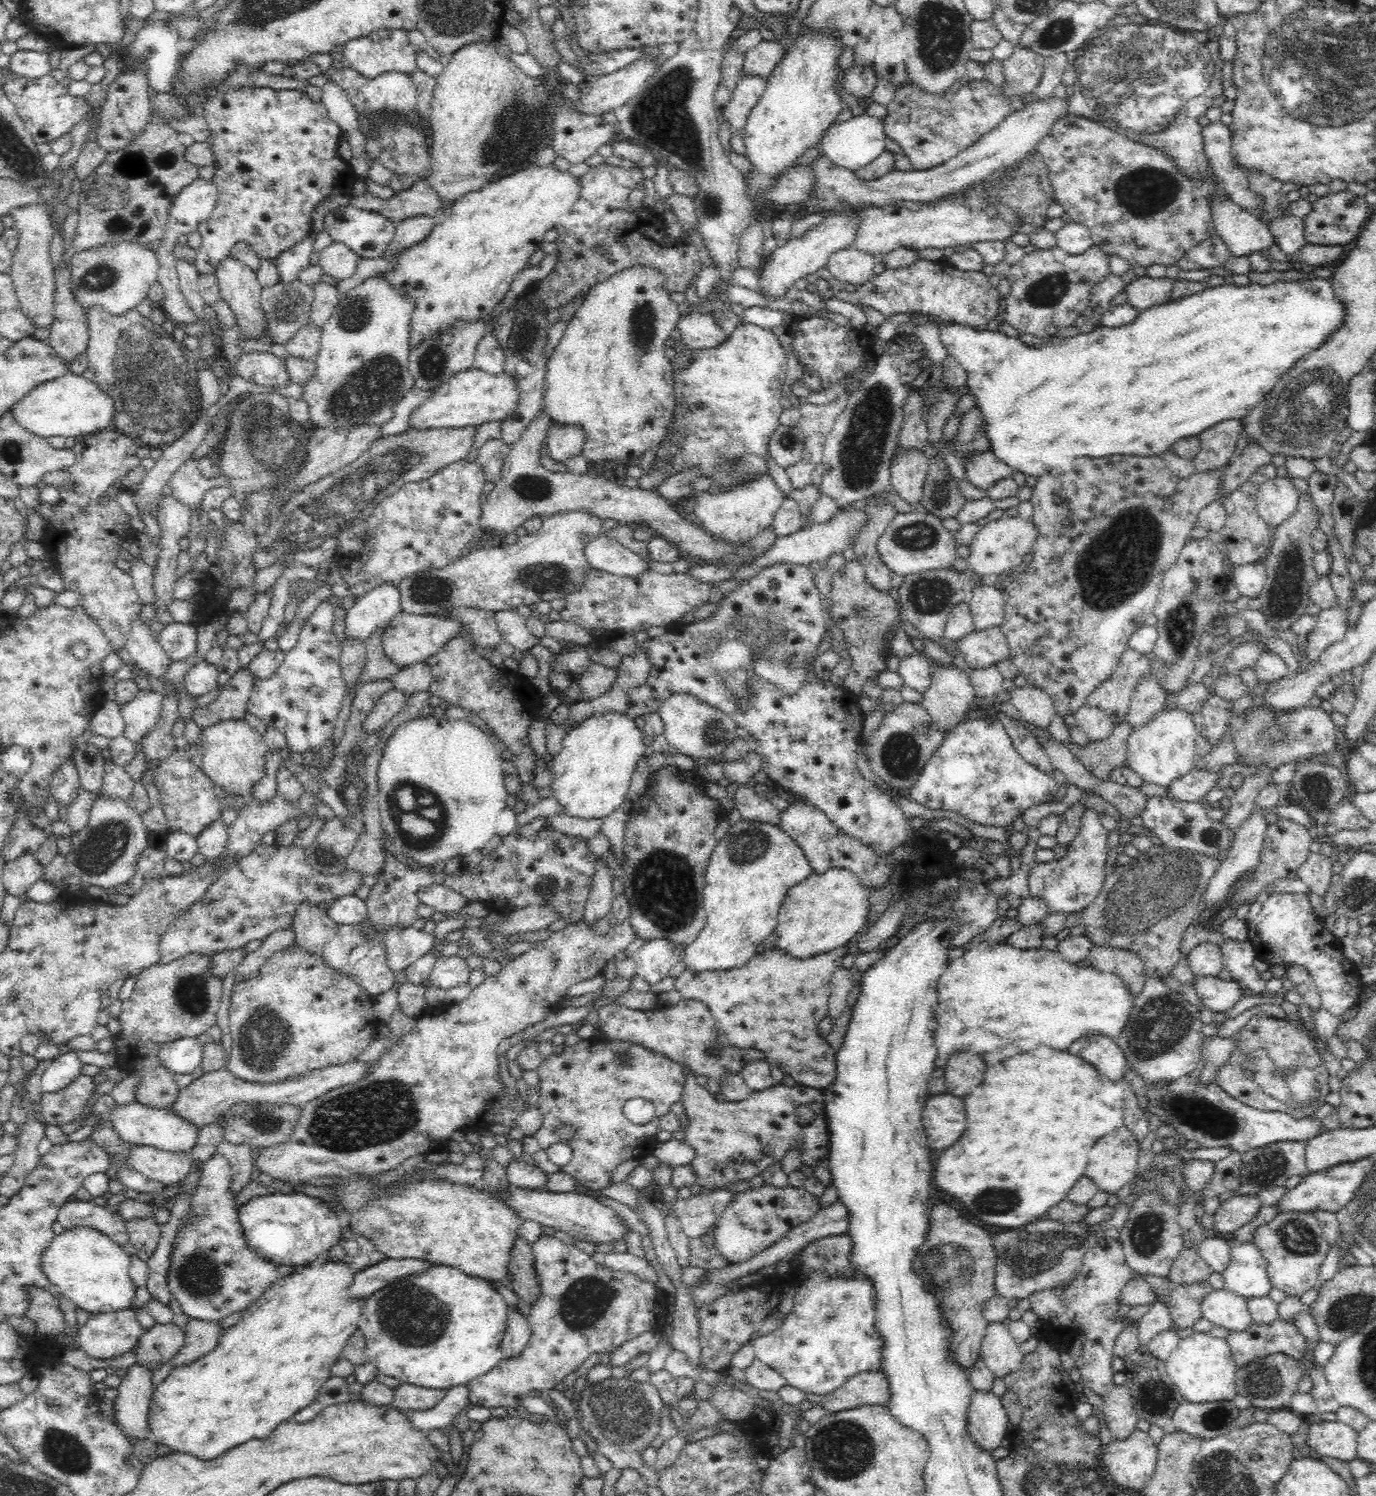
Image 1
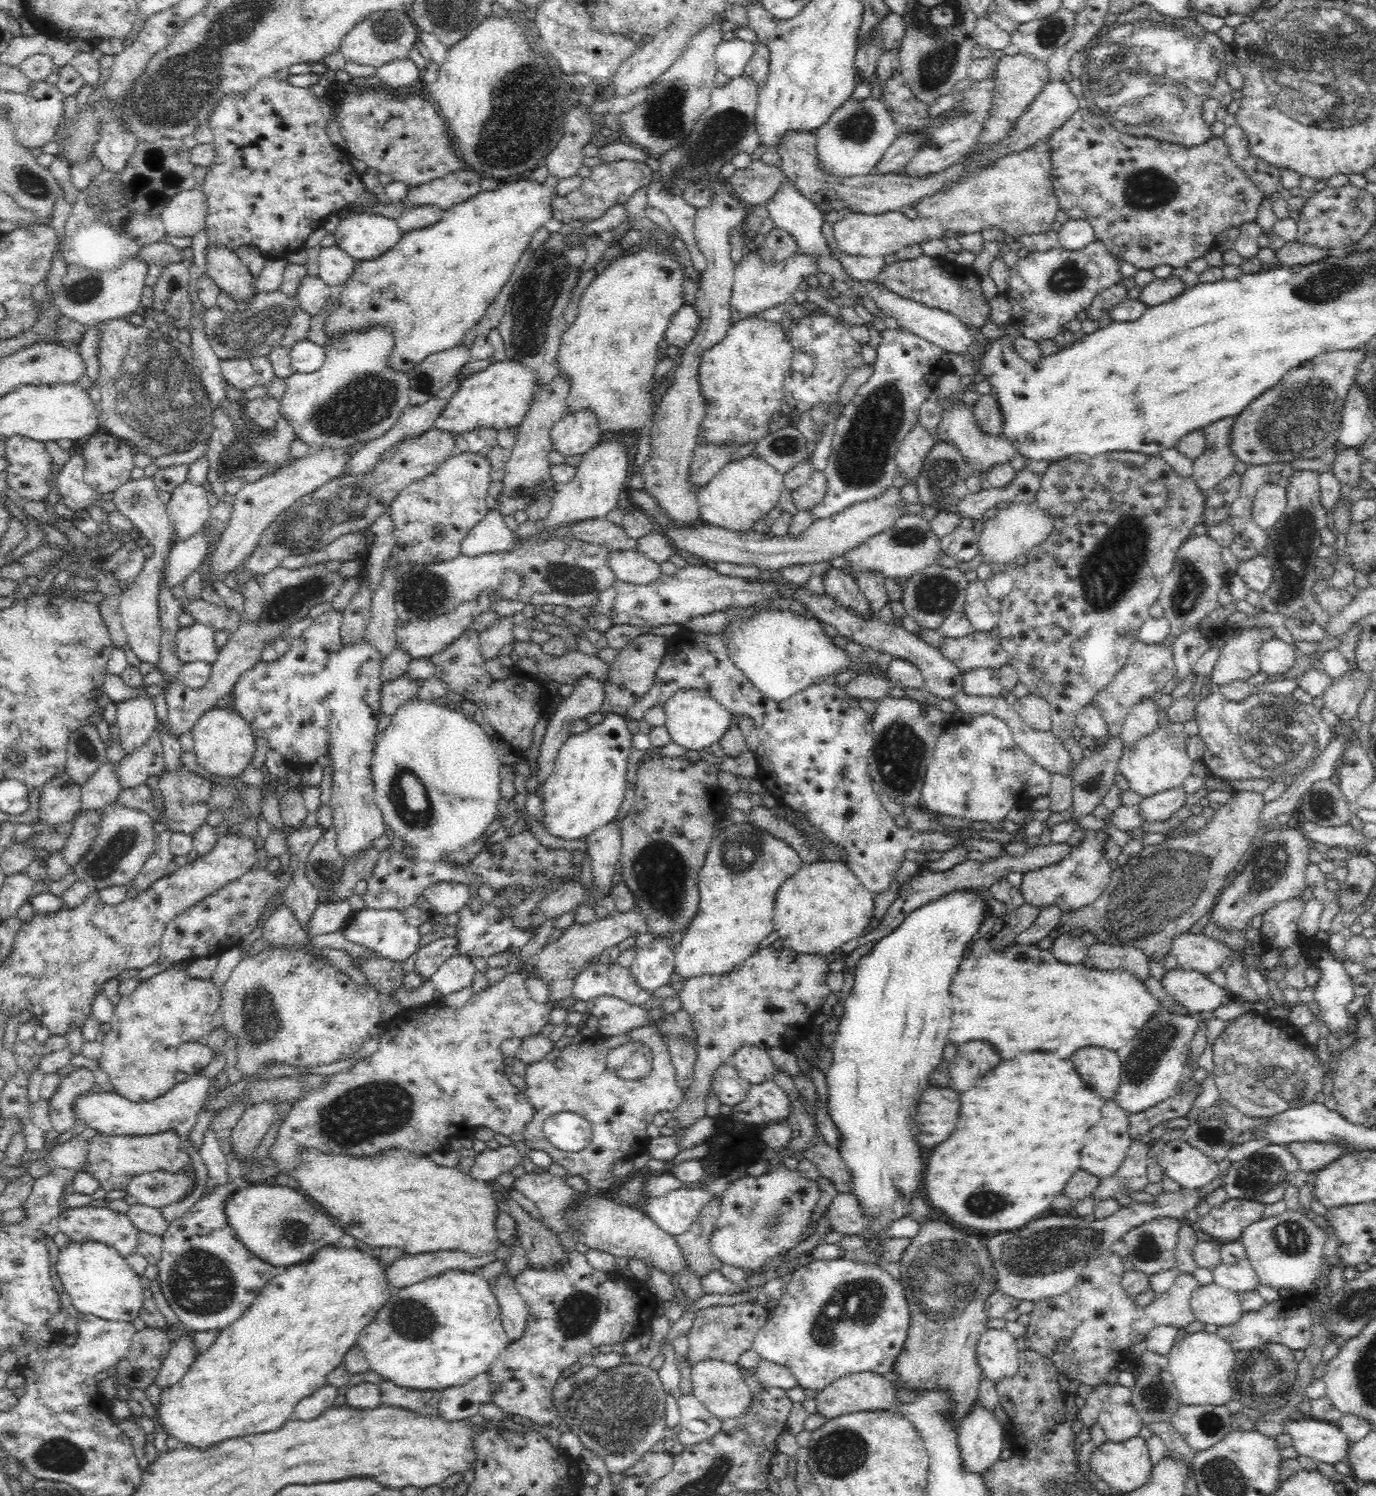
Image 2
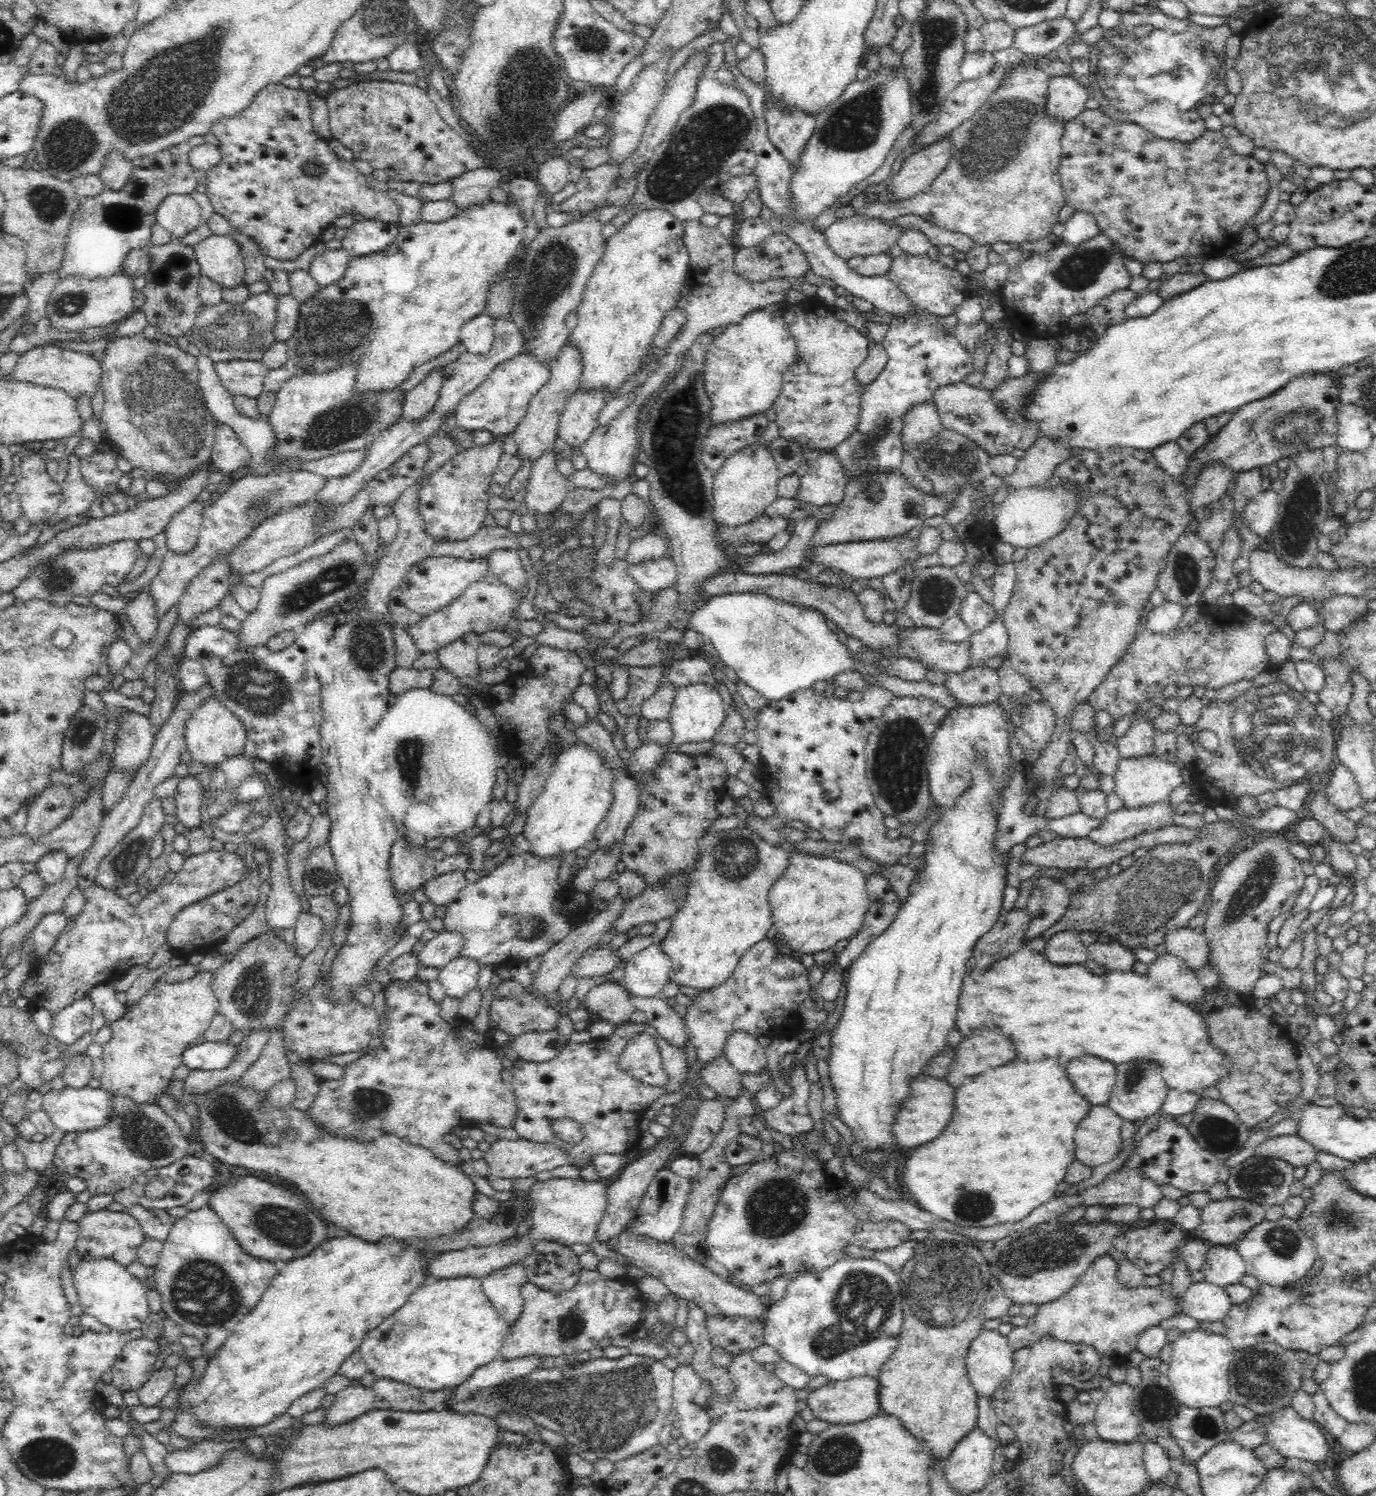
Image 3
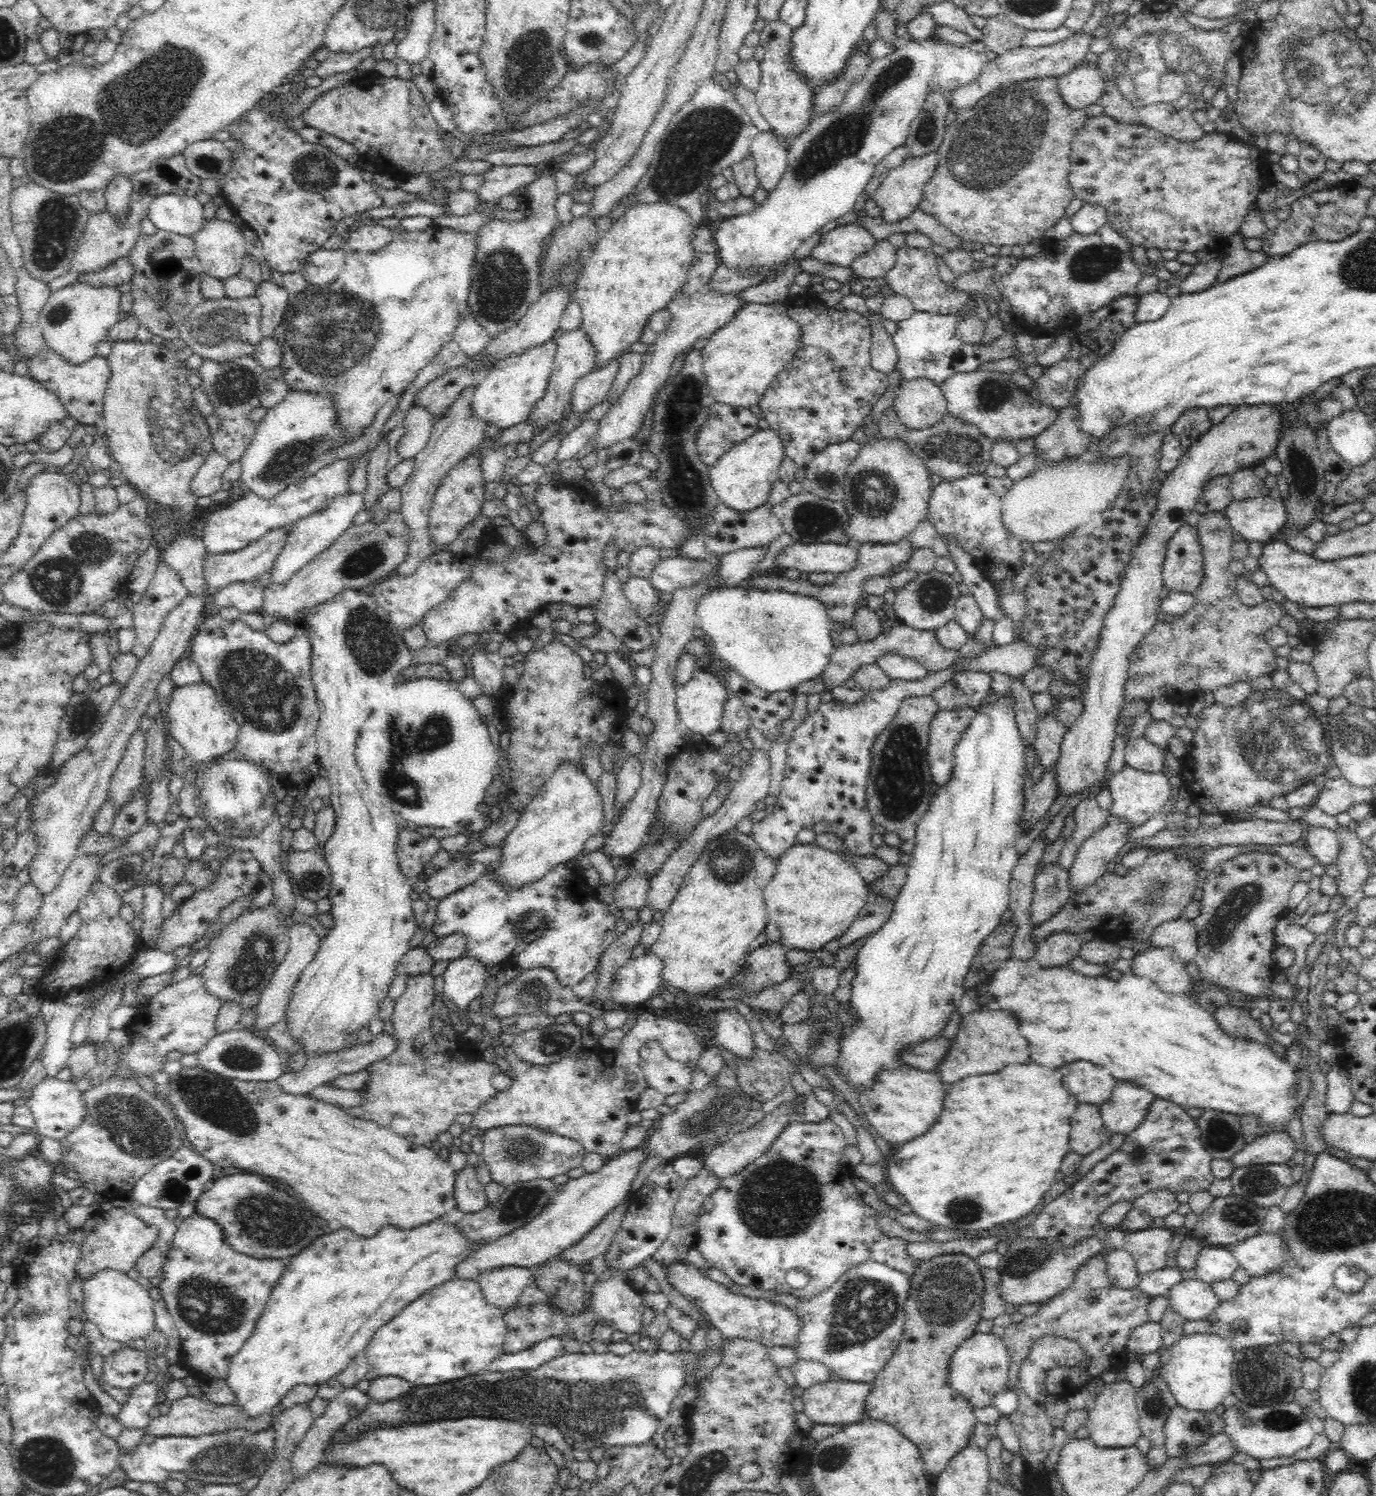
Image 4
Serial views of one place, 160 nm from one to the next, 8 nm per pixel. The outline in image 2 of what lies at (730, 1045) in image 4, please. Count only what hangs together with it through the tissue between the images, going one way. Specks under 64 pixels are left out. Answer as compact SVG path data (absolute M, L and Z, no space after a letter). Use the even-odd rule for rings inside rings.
M743 1044L733 1052L731 1064L739 1076L752 1086L773 1079L776 1068L768 1050L762 1050L750 1044Z

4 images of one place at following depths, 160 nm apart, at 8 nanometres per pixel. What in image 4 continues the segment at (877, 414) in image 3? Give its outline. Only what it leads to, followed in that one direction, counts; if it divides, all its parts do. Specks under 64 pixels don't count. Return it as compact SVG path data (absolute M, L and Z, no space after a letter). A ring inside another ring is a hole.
M914 311L912 316L900 321L896 333L892 335L892 341L894 341L898 353L895 369L899 371L902 378L901 384L906 384L910 380L926 378L940 386L957 372L975 371L984 362L1010 358L1012 352L1018 350L1015 339L1005 332L996 342L985 346L982 342L976 344L962 342L955 336L957 322L970 315L970 313L966 313L964 316L962 311L946 316Z

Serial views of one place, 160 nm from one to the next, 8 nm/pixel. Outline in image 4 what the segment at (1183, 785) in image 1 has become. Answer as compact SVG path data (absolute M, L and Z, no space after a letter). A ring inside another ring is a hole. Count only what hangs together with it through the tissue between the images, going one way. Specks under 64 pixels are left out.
M1109 815L1106 824L1077 850L1069 871L1070 895L1092 886L1107 874L1108 864L1114 862L1115 855L1135 833L1136 826L1129 826L1127 822L1120 822L1115 816Z

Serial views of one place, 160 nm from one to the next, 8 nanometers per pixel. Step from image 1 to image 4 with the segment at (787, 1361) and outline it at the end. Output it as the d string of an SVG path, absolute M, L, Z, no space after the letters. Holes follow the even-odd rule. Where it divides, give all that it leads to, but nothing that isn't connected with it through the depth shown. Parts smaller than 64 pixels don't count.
M868 1260L851 1268L824 1292L818 1292L810 1298L798 1298L792 1308L800 1319L800 1335L794 1353L799 1359L822 1363L834 1374L838 1374L842 1381L871 1384L901 1344L906 1320L904 1304L909 1292L910 1277L886 1264Z

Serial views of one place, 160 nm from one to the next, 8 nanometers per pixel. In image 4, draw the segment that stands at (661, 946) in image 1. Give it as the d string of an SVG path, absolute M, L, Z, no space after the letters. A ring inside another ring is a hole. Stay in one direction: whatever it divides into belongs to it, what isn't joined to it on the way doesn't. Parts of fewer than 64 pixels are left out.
M649 952L630 958L614 975L609 991L618 1004L647 1004L662 990L662 961Z

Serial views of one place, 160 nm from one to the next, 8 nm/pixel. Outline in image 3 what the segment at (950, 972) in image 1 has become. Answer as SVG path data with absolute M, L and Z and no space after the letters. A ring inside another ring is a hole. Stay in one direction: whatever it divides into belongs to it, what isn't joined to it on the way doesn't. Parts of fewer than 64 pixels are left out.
M1024 946L1018 949L1014 954L1002 958L986 972L972 972L972 974L966 974L964 978L964 984L962 984L962 994L960 994L960 1004L958 1004L958 1018L956 1018L956 1028L960 1030L962 1036L970 1036L972 1030L978 1030L982 1024L994 1028L1002 1028L1002 1032L1006 1032L1016 1050L1018 1050L1018 1056L1024 1058L1024 1060L1046 1060L1046 1058L1056 1058L1058 1064L1067 1064L1066 1071L1068 1073L1068 1064L1082 1056L1082 1054L1088 1054L1088 1056L1102 1056L1102 1060L1110 1060L1112 1064L1124 1064L1124 1062L1130 1062L1130 1060L1148 1060L1148 1062L1156 1062L1160 1071L1163 1072L1164 1078L1168 1082L1169 1090L1176 1090L1180 1094L1196 1094L1200 1097L1204 1097L1203 1091L1212 1086L1216 1087L1220 1079L1224 1079L1229 1072L1227 1068L1227 1062L1225 1061L1225 1055L1216 1047L1216 1045L1210 1043L1208 1036L1208 1027L1206 1027L1205 1012L1202 1009L1188 1006L1186 1003L1182 1003L1178 1000L1174 1000L1170 993L1162 987L1154 984L1147 975L1139 975L1132 971L1109 971L1103 975L1096 975L1088 972L1084 967L1084 964L1069 964L1069 965L1055 965L1052 964L1043 953L1025 949Z

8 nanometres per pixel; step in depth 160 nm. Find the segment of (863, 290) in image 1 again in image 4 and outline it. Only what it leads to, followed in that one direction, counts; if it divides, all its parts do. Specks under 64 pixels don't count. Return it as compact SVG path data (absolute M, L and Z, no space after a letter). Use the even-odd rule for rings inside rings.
M903 245L896 249L895 265L886 274L887 284L896 295L902 295L912 301L916 312L930 312L944 316L962 310L968 301L968 294L956 289L950 283L944 283L938 277L936 256L930 249L913 248Z

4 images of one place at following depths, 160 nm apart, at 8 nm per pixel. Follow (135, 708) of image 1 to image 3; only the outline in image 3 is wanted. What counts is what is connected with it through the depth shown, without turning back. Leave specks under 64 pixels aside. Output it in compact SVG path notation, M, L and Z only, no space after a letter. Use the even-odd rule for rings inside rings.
M128 712L122 716L115 740L112 765L124 774L134 774L146 764L153 747L155 734L149 718Z

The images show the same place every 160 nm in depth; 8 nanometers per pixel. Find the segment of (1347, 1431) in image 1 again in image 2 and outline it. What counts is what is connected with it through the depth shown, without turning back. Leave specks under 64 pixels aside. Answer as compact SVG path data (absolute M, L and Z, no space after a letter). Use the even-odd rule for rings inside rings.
M1310 1417L1307 1419L1302 1418L1286 1423L1285 1432L1290 1435L1293 1449L1300 1456L1306 1456L1306 1458L1312 1458L1316 1462L1332 1465L1346 1459L1349 1438L1341 1431L1338 1424L1330 1424Z

